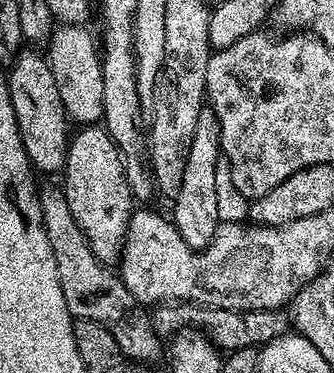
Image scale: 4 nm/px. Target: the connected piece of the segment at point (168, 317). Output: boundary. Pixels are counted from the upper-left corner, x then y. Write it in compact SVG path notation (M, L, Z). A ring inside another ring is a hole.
M160 304L152 310L153 327L158 335L171 337L187 328L202 329L212 339L214 346L223 351L245 347L262 347L279 336L288 334L291 327L290 314L283 309L237 311L218 307L202 307L201 304Z

